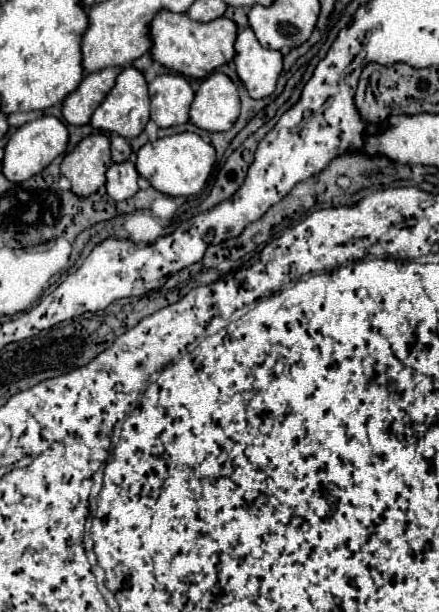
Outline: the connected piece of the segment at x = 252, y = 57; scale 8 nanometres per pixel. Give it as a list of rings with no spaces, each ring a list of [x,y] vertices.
[[[252,29],[238,33],[234,63],[252,99],[264,99],[274,93],[282,73],[282,53],[262,47]]]

